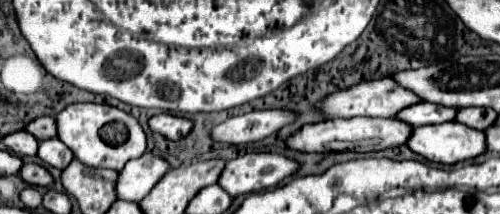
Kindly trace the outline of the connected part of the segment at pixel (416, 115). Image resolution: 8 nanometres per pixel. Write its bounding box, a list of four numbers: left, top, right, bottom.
[396,103,456,127]

